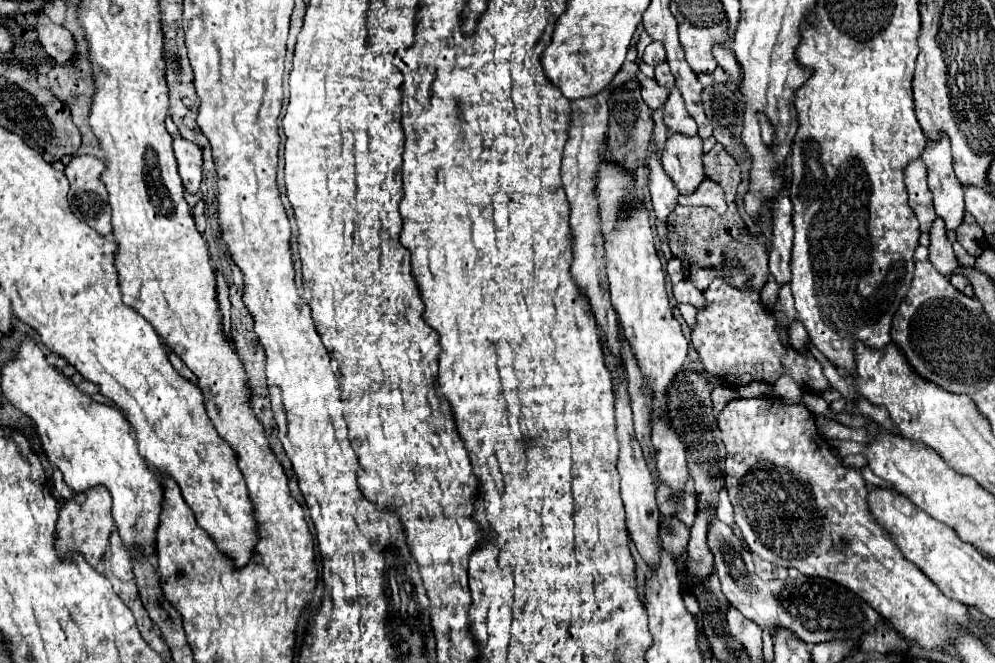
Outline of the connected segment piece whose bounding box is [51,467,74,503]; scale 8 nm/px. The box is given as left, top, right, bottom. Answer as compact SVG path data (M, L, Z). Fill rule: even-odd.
M56 467L51 476L51 492L60 503L66 502L74 495L74 491L65 483L61 471Z

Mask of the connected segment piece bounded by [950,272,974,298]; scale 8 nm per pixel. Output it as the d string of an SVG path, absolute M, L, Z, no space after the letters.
M954 272L952 276L950 276L950 284L954 284L954 288L958 288L962 294L966 294L966 296L970 296L970 298L974 298L974 290L972 290L972 284L960 274L960 272Z

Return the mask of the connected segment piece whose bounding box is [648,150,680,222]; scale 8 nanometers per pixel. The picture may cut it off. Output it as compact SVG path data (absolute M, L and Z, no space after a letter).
M652 150L650 156L650 196L652 196L652 204L654 204L654 212L656 218L660 222L666 222L670 212L678 206L678 190L674 188L674 184L668 180L666 172L662 170L662 164L658 160L658 152Z

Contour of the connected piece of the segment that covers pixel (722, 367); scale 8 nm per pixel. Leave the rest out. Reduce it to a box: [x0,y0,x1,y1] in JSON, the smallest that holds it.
[692,280,832,396]

